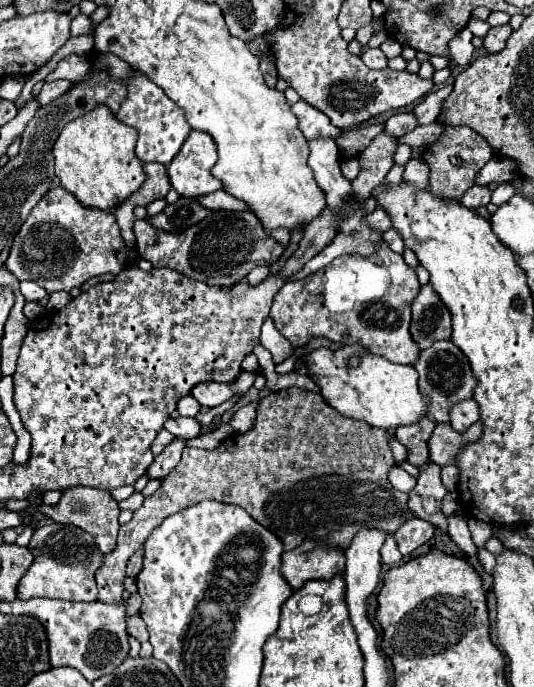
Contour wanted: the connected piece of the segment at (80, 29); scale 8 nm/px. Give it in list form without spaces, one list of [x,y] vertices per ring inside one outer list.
[[[79,14],[71,23],[70,36],[73,37],[83,34],[92,34],[94,28],[94,24],[89,16]]]

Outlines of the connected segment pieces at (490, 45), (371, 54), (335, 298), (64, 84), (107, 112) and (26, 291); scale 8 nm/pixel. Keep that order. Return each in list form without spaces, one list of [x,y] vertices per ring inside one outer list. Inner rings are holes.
[[[500,25],[500,27],[492,27],[488,31],[488,35],[484,37],[484,49],[488,53],[498,53],[504,49],[508,37],[512,33],[512,27],[510,25]]]
[[[364,49],[362,53],[362,61],[370,67],[370,69],[384,69],[388,65],[386,55],[380,49]]]
[[[378,241],[374,247],[376,253],[370,257],[342,255],[326,269],[286,283],[276,293],[270,317],[294,347],[306,345],[314,337],[326,337],[340,347],[360,345],[364,351],[382,355],[392,363],[416,363],[420,347],[410,335],[410,305],[420,291],[418,277],[386,241]]]
[[[66,79],[44,83],[42,91],[38,93],[38,103],[40,103],[40,105],[48,105],[52,99],[56,99],[56,97],[60,97],[64,91],[68,91],[70,85],[72,85],[72,81],[66,81]]]
[[[94,107],[88,111],[88,115],[74,119],[68,123],[68,127],[64,127],[64,131],[60,131],[52,149],[56,177],[64,189],[80,199],[80,203],[110,211],[130,193],[138,191],[146,179],[142,173],[142,163],[134,153],[136,139],[136,129],[120,123],[110,107]]]
[[[22,281],[20,291],[26,297],[26,301],[38,301],[42,297],[48,297],[48,291],[44,291],[44,287],[38,287],[36,283],[30,283],[30,281]]]

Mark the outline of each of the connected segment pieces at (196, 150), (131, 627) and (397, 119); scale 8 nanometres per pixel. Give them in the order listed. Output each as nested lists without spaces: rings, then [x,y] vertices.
[[[190,131],[188,139],[184,141],[184,147],[180,147],[178,155],[168,165],[168,177],[172,187],[186,197],[198,197],[212,191],[222,189],[222,183],[212,175],[212,165],[216,163],[216,145],[214,139],[208,133],[202,131]]]
[[[138,615],[128,619],[128,633],[130,633],[130,635],[134,635],[138,641],[148,641],[146,625],[144,625],[144,621],[142,621]]]
[[[396,113],[384,123],[384,133],[392,137],[400,137],[410,133],[414,127],[416,127],[416,119],[412,113]]]

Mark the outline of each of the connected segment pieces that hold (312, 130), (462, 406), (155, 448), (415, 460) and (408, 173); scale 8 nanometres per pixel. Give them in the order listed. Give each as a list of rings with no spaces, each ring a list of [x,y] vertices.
[[[304,99],[292,105],[292,113],[298,117],[298,127],[306,139],[326,137],[326,135],[338,137],[342,133],[338,127],[330,123],[330,119],[322,111],[316,111],[314,107],[310,107],[310,103],[304,103]]]
[[[466,399],[456,403],[456,407],[452,407],[450,411],[450,425],[456,431],[464,431],[466,427],[470,427],[472,423],[478,421],[478,405],[474,403],[474,399]]]
[[[162,429],[162,431],[156,435],[156,439],[152,441],[152,453],[154,453],[154,455],[160,455],[162,449],[164,449],[172,439],[174,439],[174,435],[168,433],[166,429]]]
[[[424,417],[416,425],[396,429],[398,441],[408,449],[408,461],[416,467],[430,461],[428,459],[428,439],[430,439],[432,429],[434,429],[434,421],[430,421],[428,417]]]
[[[410,159],[402,179],[416,191],[422,191],[428,185],[428,165],[424,165],[420,159]]]

